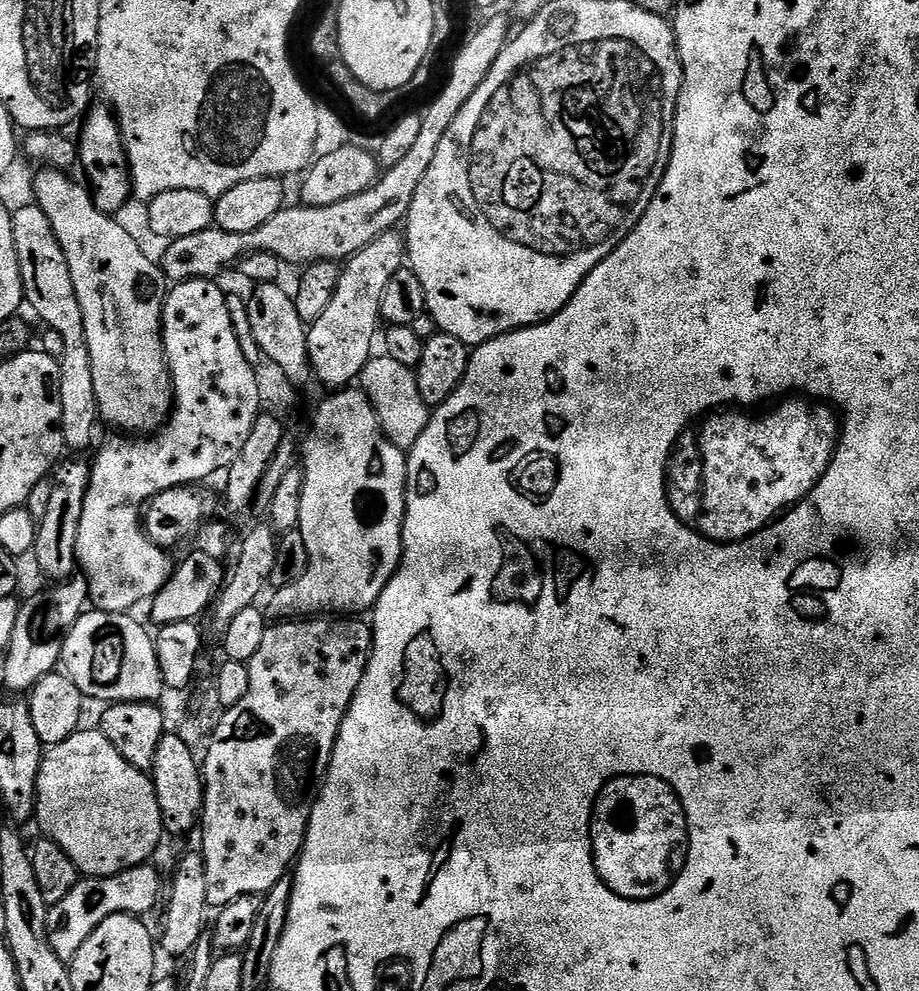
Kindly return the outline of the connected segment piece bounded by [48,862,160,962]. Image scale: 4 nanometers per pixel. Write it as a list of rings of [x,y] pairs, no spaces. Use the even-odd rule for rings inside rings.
[[[145,862],[139,864],[137,868],[127,868],[125,872],[119,872],[116,876],[82,878],[76,883],[74,890],[70,890],[70,894],[66,894],[66,898],[62,898],[62,902],[51,905],[48,909],[48,937],[54,954],[58,954],[58,958],[70,962],[74,958],[74,954],[78,954],[82,942],[86,942],[86,938],[90,938],[90,934],[94,934],[94,930],[98,926],[102,926],[102,922],[106,922],[106,918],[119,912],[143,917],[144,912],[150,911],[160,900],[160,876],[151,868],[152,866],[151,863]]]

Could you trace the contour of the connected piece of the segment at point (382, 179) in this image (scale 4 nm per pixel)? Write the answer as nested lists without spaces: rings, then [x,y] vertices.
[[[496,16],[488,20],[468,41],[464,49],[456,56],[452,64],[452,73],[444,84],[444,89],[432,100],[432,105],[422,112],[422,131],[414,141],[412,149],[393,166],[387,169],[362,194],[354,194],[354,198],[346,198],[342,202],[334,202],[334,206],[285,206],[281,208],[266,226],[258,226],[250,234],[230,234],[215,226],[202,230],[198,234],[190,234],[186,238],[171,241],[163,249],[164,257],[159,265],[164,269],[169,281],[210,280],[219,277],[223,268],[235,265],[249,252],[269,252],[274,254],[285,265],[301,264],[307,266],[317,264],[320,260],[347,261],[358,250],[370,246],[374,238],[383,232],[393,231],[396,223],[403,221],[414,202],[414,194],[418,194],[418,186],[422,186],[422,178],[426,178],[426,170],[430,170],[430,162],[434,162],[434,153],[438,151],[438,142],[450,130],[450,122],[458,118],[458,110],[470,102],[470,94],[482,86],[486,74],[498,62],[498,54],[508,44],[508,20],[504,16]]]

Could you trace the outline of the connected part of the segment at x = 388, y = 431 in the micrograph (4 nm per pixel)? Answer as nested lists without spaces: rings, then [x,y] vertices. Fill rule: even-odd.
[[[376,354],[360,372],[358,384],[374,406],[380,419],[380,429],[388,441],[399,448],[411,450],[422,430],[426,430],[430,415],[430,406],[422,398],[422,390],[418,390],[415,371],[402,366],[402,362],[394,362],[394,358],[387,354]]]

